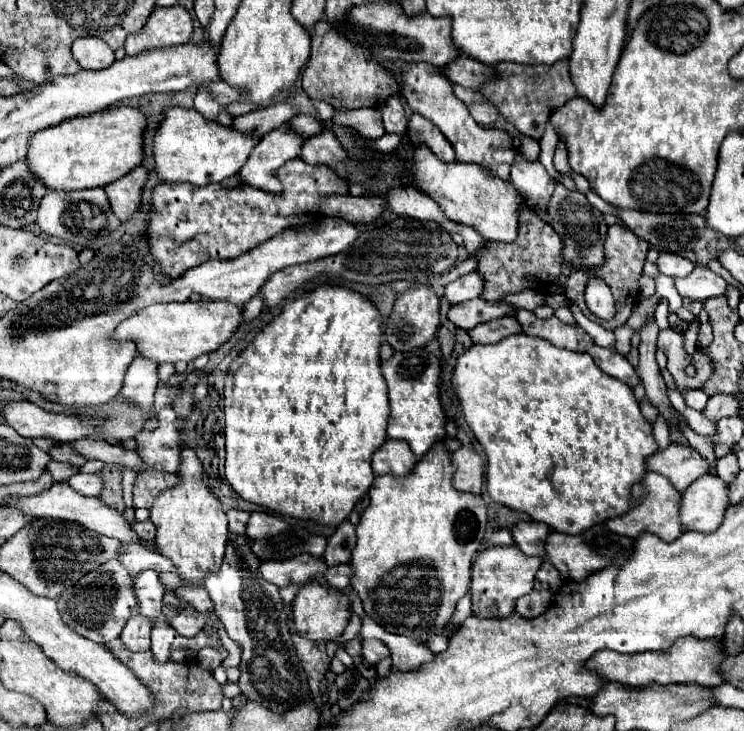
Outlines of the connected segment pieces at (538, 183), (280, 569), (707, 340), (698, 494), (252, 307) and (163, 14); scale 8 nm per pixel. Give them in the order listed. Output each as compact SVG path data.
M520 155L512 165L510 181L516 191L524 197L526 205L538 211L544 211L548 207L548 199L556 185L556 181L548 175L540 161L526 161Z
M304 553L292 559L262 559L258 565L260 575L278 587L284 587L284 583L290 583L290 581L304 583L304 579L314 579L326 569L328 567L324 567L322 559L304 555Z
M704 309L701 310L699 319L701 322L701 326L698 332L697 341L701 348L706 348L712 342L713 331L708 321L708 314L706 313L706 311L704 311Z
M704 475L704 477L696 479L692 485L688 485L680 493L680 521L682 521L682 525L686 525L686 529L690 529L690 531L702 531L702 533L714 531L722 523L724 511L728 507L726 495L728 495L728 485L724 481L720 481L718 477Z
M256 295L256 297L254 297L252 301L248 301L248 303L244 305L244 309L242 309L242 325L246 325L246 323L250 323L252 319L256 319L262 309L264 309L264 303L262 303L262 299Z
M182 5L156 7L142 31L126 37L124 49L128 55L138 55L150 49L164 49L188 43L192 33L192 17Z

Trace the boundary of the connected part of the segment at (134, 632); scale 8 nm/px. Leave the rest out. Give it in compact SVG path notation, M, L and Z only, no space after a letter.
M132 615L120 635L122 643L128 651L148 651L150 649L150 631L152 623L148 619L140 619L140 615Z

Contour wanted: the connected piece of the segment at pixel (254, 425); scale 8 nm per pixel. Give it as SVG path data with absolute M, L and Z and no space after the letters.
M322 283L314 291L304 293L290 301L278 317L274 317L262 331L254 337L254 341L232 361L230 371L226 375L224 396L224 438L226 451L226 479L232 489L246 501L264 505L280 515L290 515L298 519L314 519L322 525L340 525L356 501L368 491L374 481L370 457L380 449L386 441L386 421L388 421L388 397L384 387L384 377L380 375L380 345L382 345L382 315L378 307L362 293L356 293L344 285L328 285Z

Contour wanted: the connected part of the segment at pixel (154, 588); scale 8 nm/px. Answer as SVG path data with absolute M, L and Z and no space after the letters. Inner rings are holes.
M144 571L144 575L136 577L134 595L138 599L138 613L156 623L156 619L164 613L164 589L158 581L156 571Z

